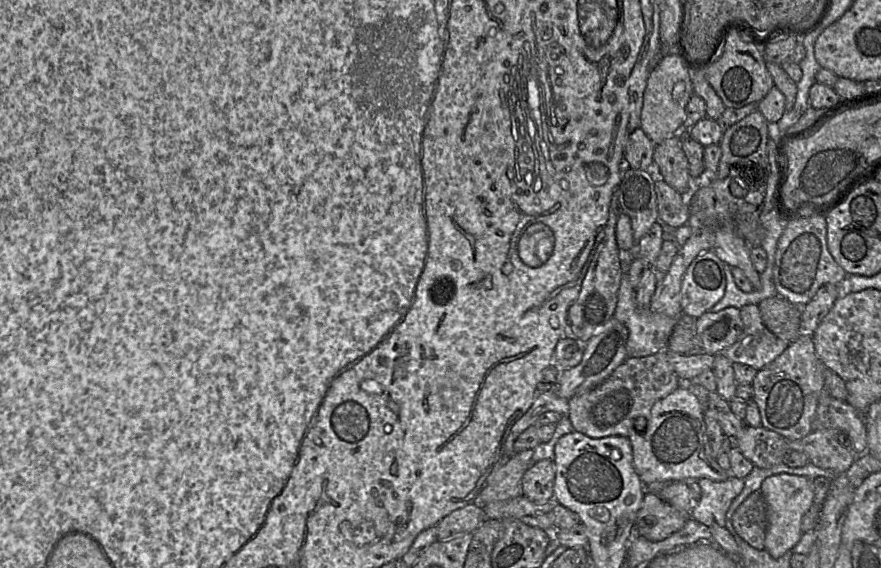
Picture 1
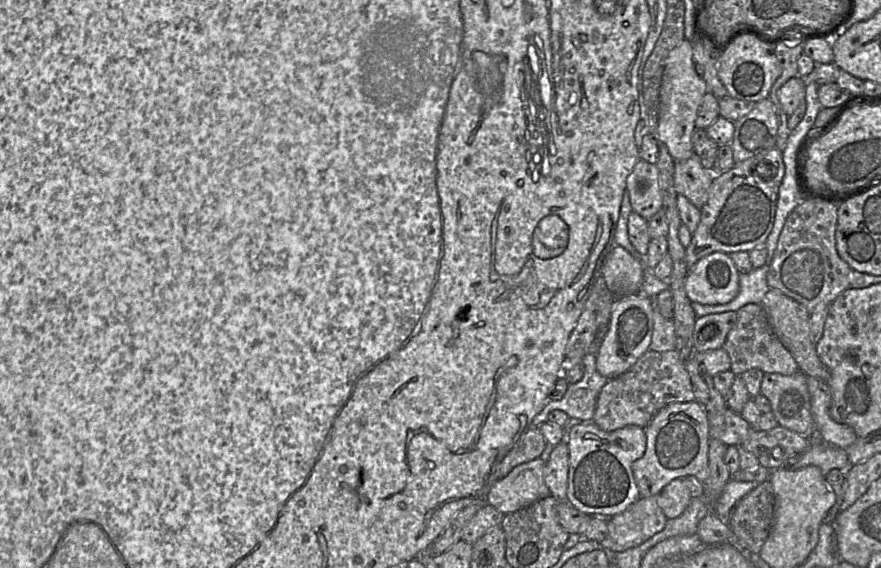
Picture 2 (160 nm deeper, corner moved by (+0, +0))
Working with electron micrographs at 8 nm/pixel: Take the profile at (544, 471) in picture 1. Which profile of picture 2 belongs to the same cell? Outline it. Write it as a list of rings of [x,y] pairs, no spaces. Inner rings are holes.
[[[566,441],[554,446],[543,475],[550,495],[559,501],[567,501],[569,449]]]

